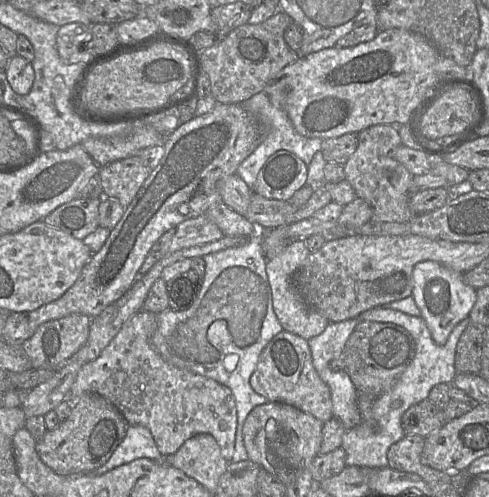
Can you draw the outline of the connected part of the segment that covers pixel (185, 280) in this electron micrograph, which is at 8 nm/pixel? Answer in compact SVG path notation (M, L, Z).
M195 270L182 273L166 282L169 308L174 311L188 309L198 297L202 287L202 278Z

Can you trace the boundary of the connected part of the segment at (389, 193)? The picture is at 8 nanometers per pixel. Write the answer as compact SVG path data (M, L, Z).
M393 125L370 126L358 133L358 147L344 165L345 180L353 187L357 198L371 206L373 222L404 223L414 216L408 205L414 176L394 157L394 152L401 145L401 137Z

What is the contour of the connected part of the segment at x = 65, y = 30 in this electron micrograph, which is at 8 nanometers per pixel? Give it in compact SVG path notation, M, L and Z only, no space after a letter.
M73 22L59 27L56 44L58 54L65 64L89 62L98 54L91 49L82 49L81 45L91 41L91 24Z

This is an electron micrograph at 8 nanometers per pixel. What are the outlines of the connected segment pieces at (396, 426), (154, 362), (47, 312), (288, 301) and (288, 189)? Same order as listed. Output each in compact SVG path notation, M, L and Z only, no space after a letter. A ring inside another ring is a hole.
M375 307L361 313L358 318L360 321L389 322L399 325L411 334L416 344L415 357L396 384L388 392L376 397L373 404L373 419L347 429L343 434L341 448L346 453L346 467L385 468L388 467L389 448L406 435L401 423L405 411L412 405L427 399L434 386L442 383L452 384L457 374L455 370L457 343L471 321L467 317L459 322L450 333L447 342L438 345L433 340L422 316L416 317L390 308Z
M141 310L137 312L136 314L134 314L122 326L121 330L112 339L112 341L108 344L108 346L102 351L102 353L96 359L86 362L83 365L83 367L80 369L77 375L77 378L70 390L70 398L77 399L80 396L87 394L87 393L98 394L104 397L120 411L120 413L122 414L122 416L124 417L128 425L141 425L141 426L147 427L150 430L161 455L175 454L186 440L188 440L189 438L195 435L210 434L217 441L221 449L221 453L223 457L228 462L232 462L231 460L232 460L232 457L235 451L235 438L236 438L236 429L237 429L237 409L236 409L235 398L234 398L232 391L228 387L220 384L219 382L211 378L193 373L186 369L178 368L166 362L161 357L161 355L155 350L155 348L153 347L151 343L151 338L156 328L157 328L157 314L150 312L150 311L145 311L145 310Z
M221 104L209 113L196 116L165 138L165 153L140 190L125 208L103 247L83 267L80 276L59 299L30 312L6 313L2 339L21 348L37 328L71 314L90 318L122 297L139 277L146 256L154 243L168 230L191 218L204 215L222 202L217 182L236 174L239 165L255 150L263 130L241 104Z
M292 240L287 248L273 259L267 260L266 273L272 292L274 312L284 330L308 340L321 334L330 323L319 311L310 307L296 289L293 276L310 254L304 240Z
M280 150L268 158L252 187L254 194L288 201L306 185L308 166L292 152Z

